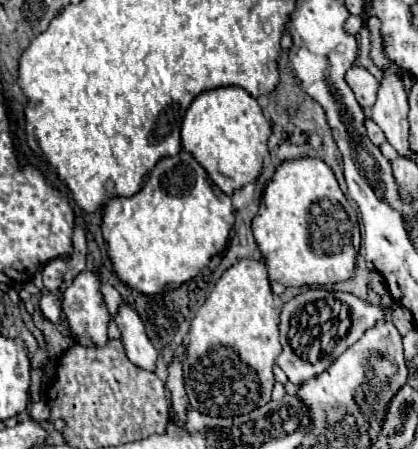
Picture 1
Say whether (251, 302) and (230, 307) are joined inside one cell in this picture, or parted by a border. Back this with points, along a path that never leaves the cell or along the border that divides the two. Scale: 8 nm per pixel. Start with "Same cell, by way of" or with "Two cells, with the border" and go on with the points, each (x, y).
Same cell, by way of (235, 311)

